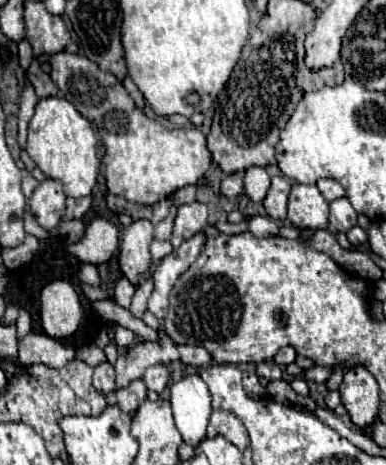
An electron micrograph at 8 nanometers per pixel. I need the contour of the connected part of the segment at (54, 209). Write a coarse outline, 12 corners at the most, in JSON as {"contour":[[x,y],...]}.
{"contour":[[44,180],[28,200],[36,222],[54,230],[64,216],[60,180]]}

